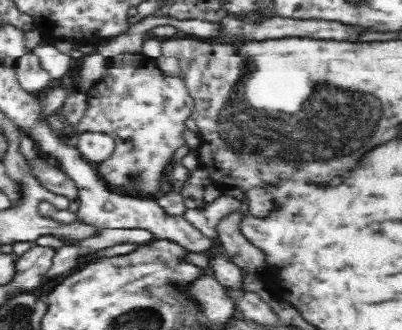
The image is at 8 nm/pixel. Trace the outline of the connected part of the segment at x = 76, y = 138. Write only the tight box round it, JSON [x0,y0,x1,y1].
[70,130,116,165]

